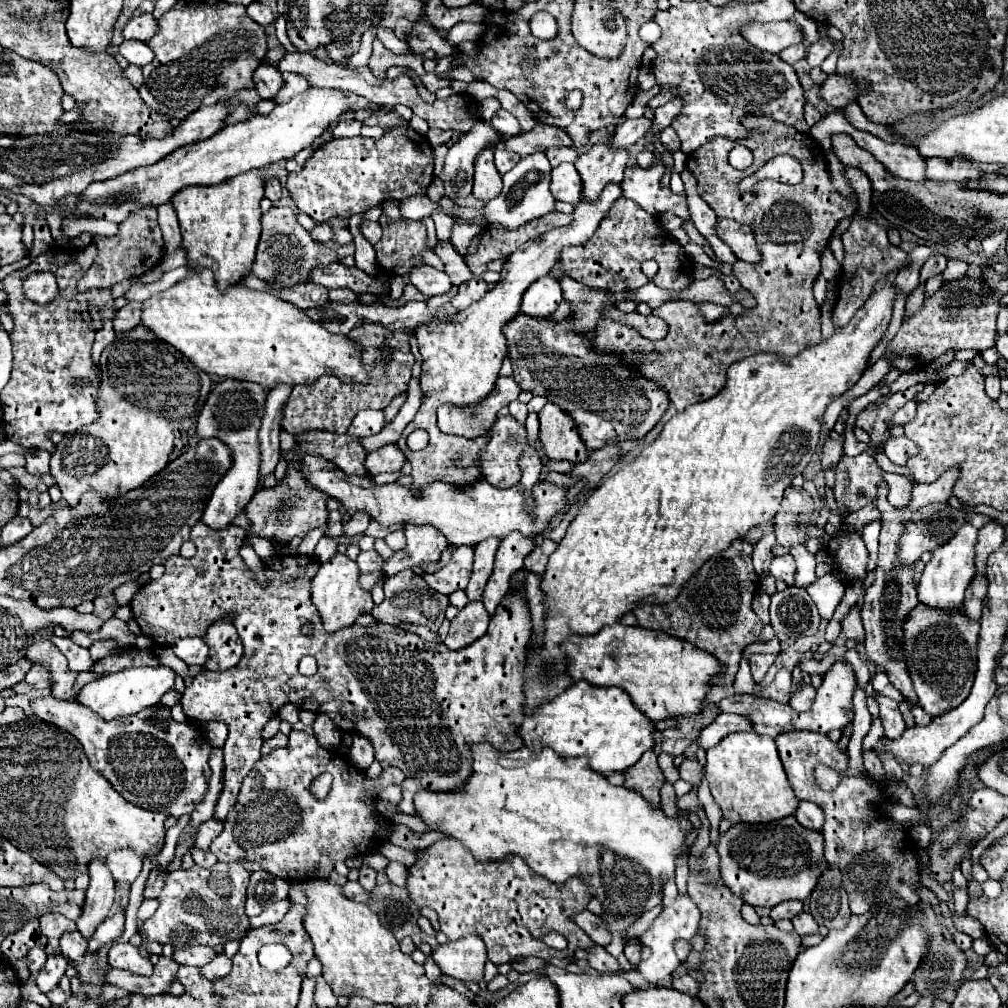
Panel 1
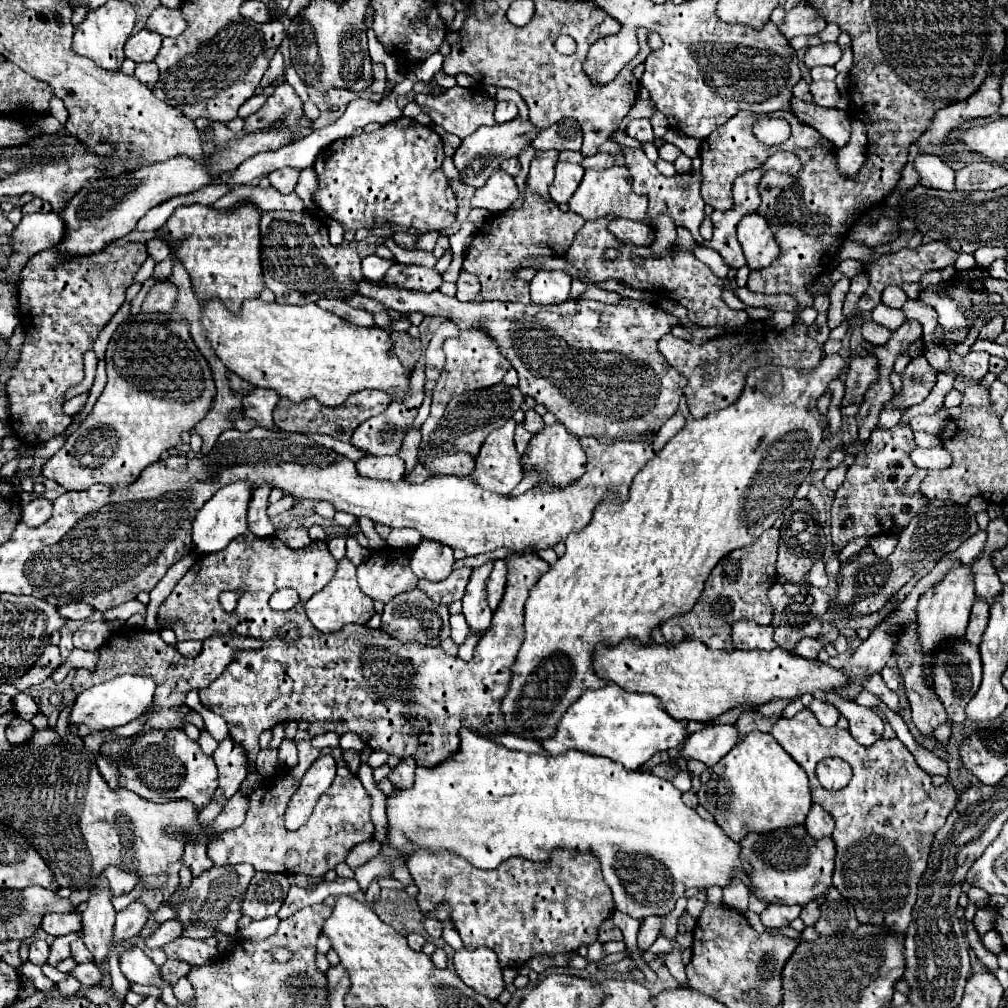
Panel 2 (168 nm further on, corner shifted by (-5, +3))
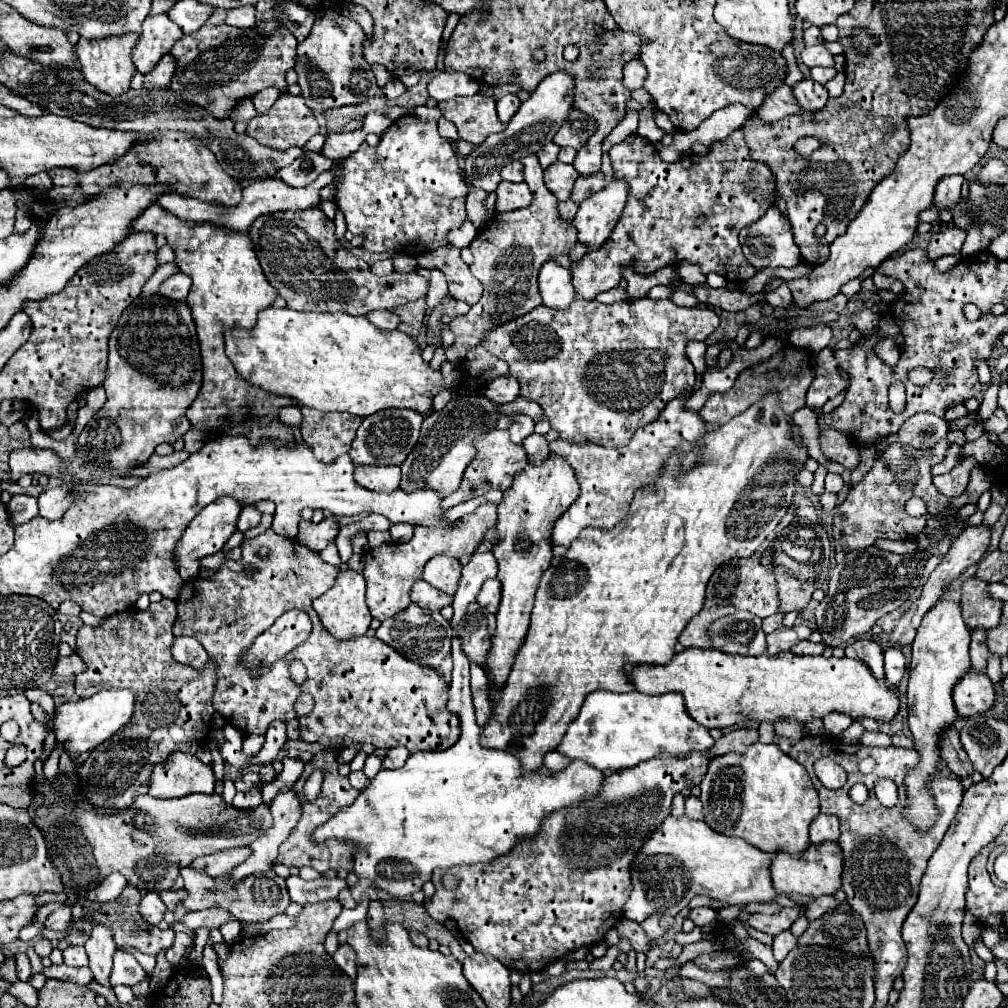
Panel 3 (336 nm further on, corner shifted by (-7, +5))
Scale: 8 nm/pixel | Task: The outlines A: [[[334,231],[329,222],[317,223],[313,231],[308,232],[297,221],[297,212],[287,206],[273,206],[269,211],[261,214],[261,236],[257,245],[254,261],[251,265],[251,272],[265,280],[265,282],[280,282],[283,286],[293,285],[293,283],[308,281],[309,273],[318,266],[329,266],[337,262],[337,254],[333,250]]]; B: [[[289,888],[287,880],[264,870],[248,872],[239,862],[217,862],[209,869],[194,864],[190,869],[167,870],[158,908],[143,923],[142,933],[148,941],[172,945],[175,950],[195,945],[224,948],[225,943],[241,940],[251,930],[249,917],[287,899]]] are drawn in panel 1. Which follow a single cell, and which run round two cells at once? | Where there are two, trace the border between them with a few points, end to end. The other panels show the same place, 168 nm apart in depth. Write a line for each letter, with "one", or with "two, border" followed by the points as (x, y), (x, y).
A: two, border (310, 232), (309, 234), (313, 238), (331, 246)
B: two, border (251, 872), (248, 878), (244, 902), (244, 912), (248, 917)

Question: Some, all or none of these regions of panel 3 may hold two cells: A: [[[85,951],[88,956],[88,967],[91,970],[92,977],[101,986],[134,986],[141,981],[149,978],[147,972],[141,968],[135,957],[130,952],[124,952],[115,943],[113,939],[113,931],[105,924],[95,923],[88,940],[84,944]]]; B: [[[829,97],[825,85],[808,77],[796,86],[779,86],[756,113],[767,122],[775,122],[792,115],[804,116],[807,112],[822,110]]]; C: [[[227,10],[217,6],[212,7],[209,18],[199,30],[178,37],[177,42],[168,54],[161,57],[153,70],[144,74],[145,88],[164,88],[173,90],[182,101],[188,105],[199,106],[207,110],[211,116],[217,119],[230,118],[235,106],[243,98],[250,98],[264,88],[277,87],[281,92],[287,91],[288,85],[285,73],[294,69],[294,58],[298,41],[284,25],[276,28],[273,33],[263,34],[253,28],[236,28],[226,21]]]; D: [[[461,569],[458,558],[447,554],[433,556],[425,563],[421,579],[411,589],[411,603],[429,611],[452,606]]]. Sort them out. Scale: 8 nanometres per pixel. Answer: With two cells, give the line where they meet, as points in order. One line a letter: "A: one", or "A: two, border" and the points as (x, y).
A: two, border (118, 947), (114, 951), (111, 960), (109, 974), (109, 983), (111, 985)
B: two, border (792, 87), (792, 93), (796, 101), (806, 112)
C: two, border (168, 52), (175, 62), (168, 86)
D: two, border (421, 579), (437, 588), (453, 595)

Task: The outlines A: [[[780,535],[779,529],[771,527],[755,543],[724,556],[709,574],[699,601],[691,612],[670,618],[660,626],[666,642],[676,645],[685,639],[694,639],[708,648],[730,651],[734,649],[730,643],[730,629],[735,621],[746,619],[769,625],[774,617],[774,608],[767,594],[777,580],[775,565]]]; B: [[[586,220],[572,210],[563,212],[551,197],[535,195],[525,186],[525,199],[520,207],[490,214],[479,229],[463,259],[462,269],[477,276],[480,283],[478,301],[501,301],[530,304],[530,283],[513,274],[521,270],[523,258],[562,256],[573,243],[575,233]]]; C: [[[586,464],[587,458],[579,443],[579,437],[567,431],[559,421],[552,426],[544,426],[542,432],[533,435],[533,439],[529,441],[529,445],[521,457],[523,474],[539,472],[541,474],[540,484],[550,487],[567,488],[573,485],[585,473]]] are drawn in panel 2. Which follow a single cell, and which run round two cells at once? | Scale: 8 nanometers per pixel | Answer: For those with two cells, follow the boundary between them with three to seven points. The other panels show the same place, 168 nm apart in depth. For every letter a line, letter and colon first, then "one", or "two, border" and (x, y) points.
A: one
B: one
C: one

